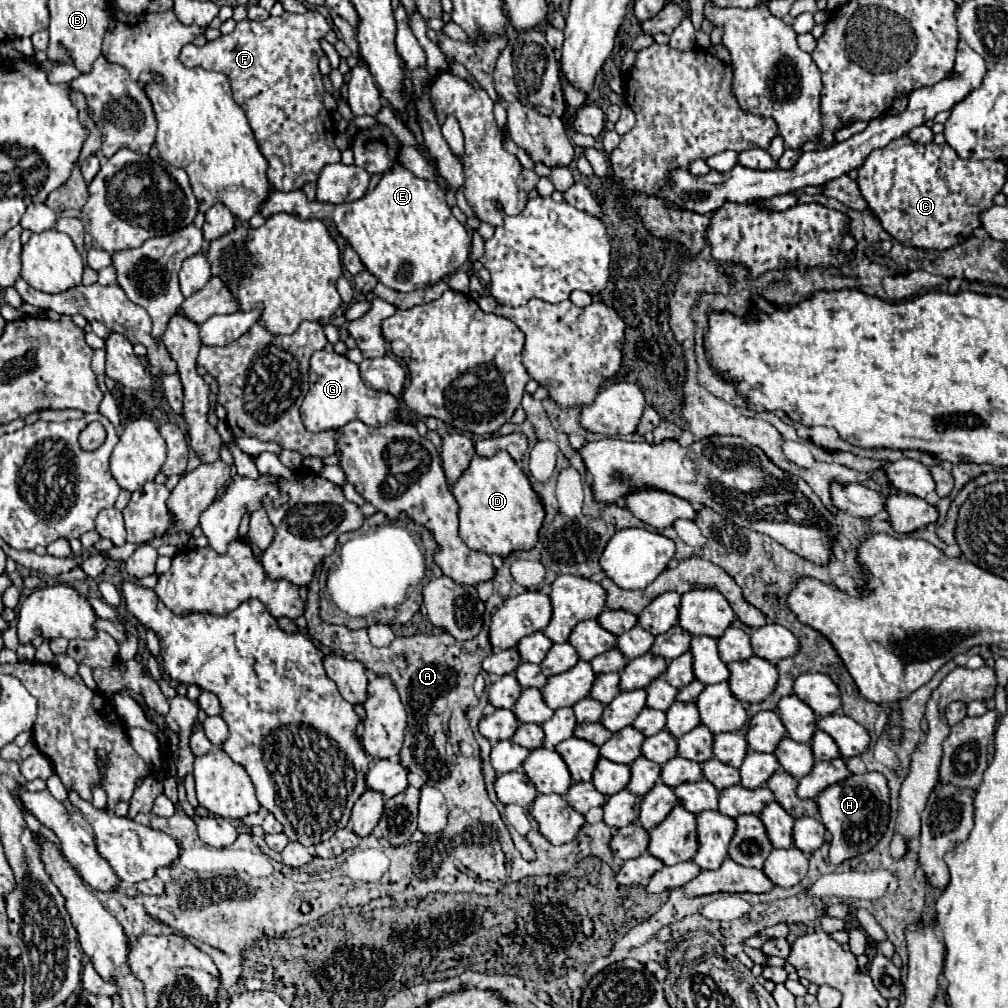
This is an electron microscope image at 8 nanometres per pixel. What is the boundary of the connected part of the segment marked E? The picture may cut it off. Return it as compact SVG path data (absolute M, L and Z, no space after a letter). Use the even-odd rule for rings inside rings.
M396 166L392 172L386 172L370 194L350 204L308 202L302 190L270 190L270 196L260 204L260 212L264 218L278 212L290 214L298 220L330 218L360 256L366 270L374 274L378 282L398 292L428 288L448 274L454 274L470 256L470 236L452 216L440 186L436 182L416 178L404 166Z

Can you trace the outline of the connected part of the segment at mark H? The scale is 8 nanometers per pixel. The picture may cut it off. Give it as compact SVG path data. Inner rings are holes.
M866 772L858 776L848 776L842 782L836 782L824 788L818 798L818 812L822 824L832 834L830 840L830 860L832 864L840 864L852 856L868 852L878 842L878 822L880 822L880 836L888 826L888 786L886 778L878 772ZM880 790L880 792L878 792ZM880 798L880 804L878 804Z

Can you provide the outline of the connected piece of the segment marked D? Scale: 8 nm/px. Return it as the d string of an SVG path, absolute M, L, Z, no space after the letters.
M496 452L490 458L474 456L462 476L450 486L460 504L460 538L486 554L508 556L512 550L530 550L538 540L544 510L534 490L508 452Z

